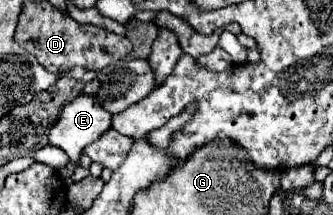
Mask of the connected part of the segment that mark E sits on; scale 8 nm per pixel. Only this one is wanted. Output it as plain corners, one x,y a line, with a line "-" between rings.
91,95
75,97
61,111
57,123
49,129
47,141
63,149
69,159
79,165
79,155
85,145
97,141
111,127
111,115

